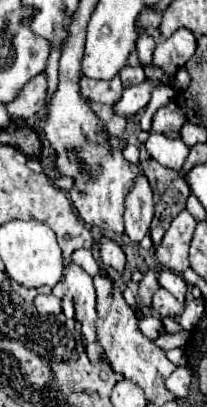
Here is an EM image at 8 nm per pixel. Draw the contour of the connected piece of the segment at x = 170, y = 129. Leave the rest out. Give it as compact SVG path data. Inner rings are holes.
M171 101L165 107L157 109L157 113L153 115L153 131L155 133L163 133L163 135L177 133L183 123L185 123L185 115L177 107L175 101Z

